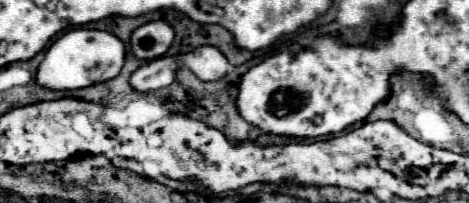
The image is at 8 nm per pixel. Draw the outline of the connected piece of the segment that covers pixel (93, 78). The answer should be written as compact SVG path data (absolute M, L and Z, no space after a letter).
M84 27L70 29L64 35L60 35L46 51L46 57L38 67L36 81L42 87L52 89L52 91L82 89L82 87L94 85L94 83L114 79L120 73L120 69L124 67L124 55L126 55L124 43L108 31L84 29Z

